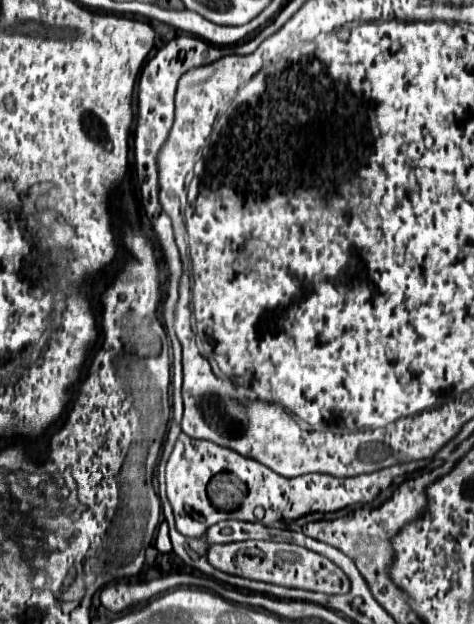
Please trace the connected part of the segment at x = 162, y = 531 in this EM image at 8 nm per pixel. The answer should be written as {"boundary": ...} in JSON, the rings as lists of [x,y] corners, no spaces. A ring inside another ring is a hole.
{"boundary":[[[166,521],[162,522],[157,530],[155,547],[160,553],[170,553],[172,551],[169,527]]]}

